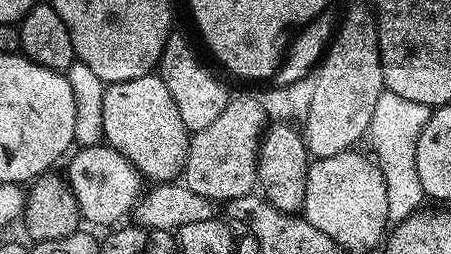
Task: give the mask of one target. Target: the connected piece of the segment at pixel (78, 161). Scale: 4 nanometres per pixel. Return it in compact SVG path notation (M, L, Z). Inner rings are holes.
M102 143L83 146L78 151L70 157L71 165L68 166L67 172L65 171L65 179L71 185L79 203L80 217L86 223L88 220L91 224L118 225L122 221L119 219L126 212L128 215L139 202L139 171L116 148L104 146Z

